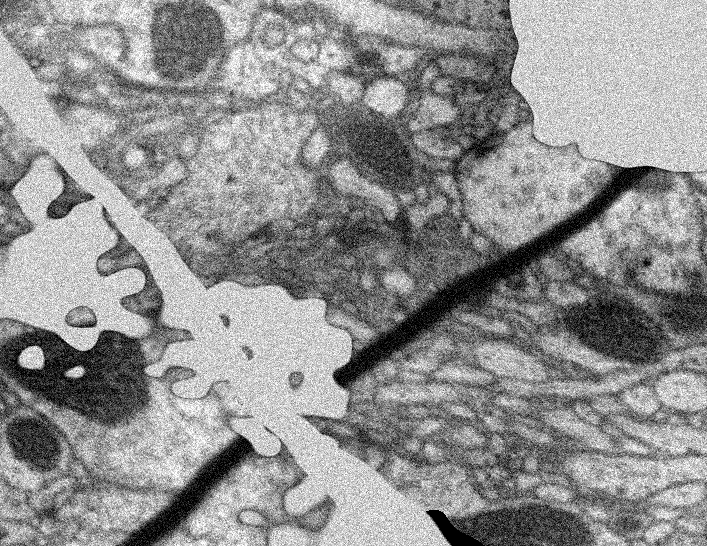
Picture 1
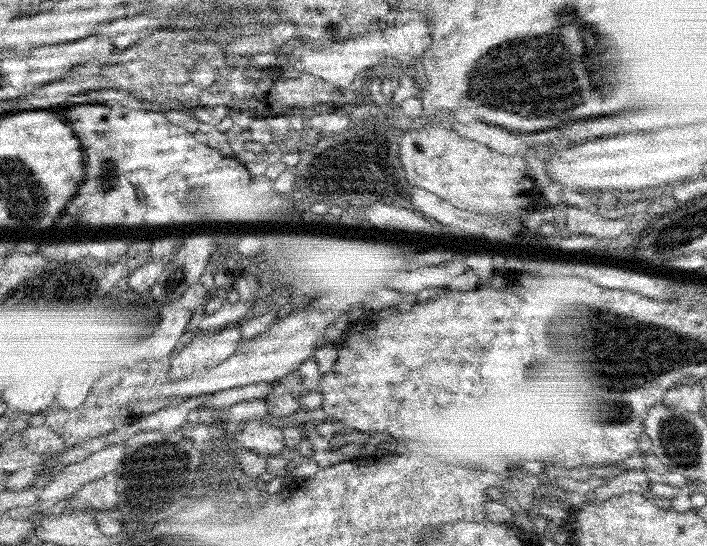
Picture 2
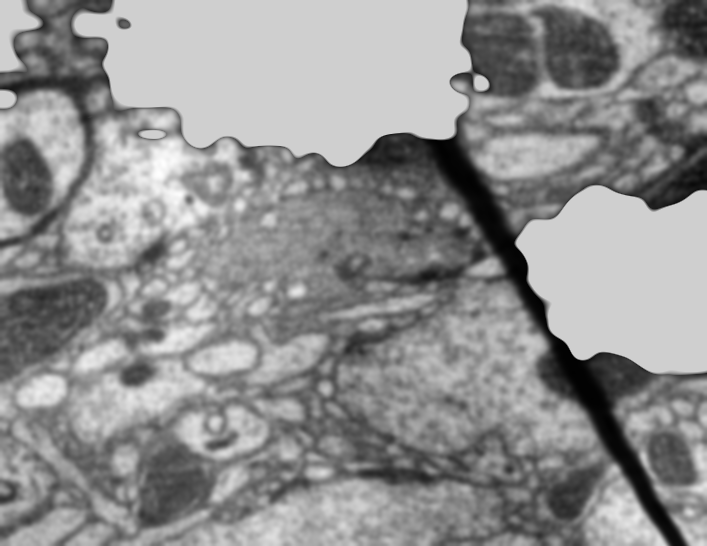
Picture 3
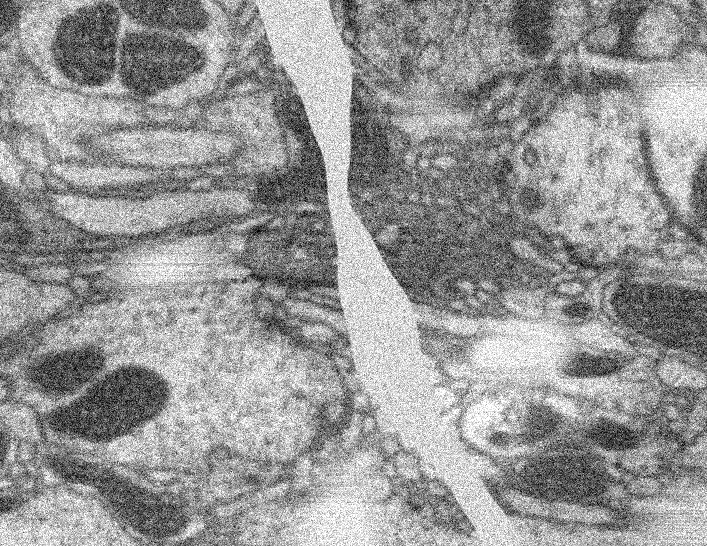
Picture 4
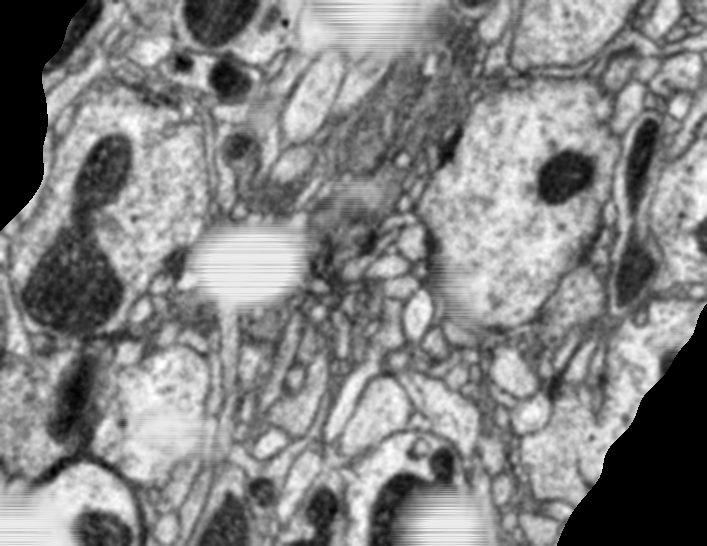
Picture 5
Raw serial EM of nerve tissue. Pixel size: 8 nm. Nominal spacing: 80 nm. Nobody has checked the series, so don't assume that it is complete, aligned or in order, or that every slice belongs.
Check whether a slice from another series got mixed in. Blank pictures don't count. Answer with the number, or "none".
none

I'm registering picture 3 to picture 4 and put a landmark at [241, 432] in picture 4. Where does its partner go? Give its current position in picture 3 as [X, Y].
[465, 419]

